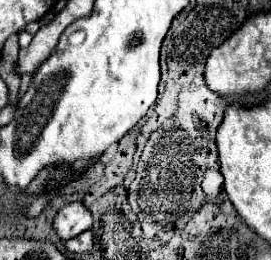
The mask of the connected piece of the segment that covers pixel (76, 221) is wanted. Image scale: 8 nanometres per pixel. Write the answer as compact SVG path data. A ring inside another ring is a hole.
M83 202L67 204L55 216L55 230L61 240L69 240L93 226L93 216Z

